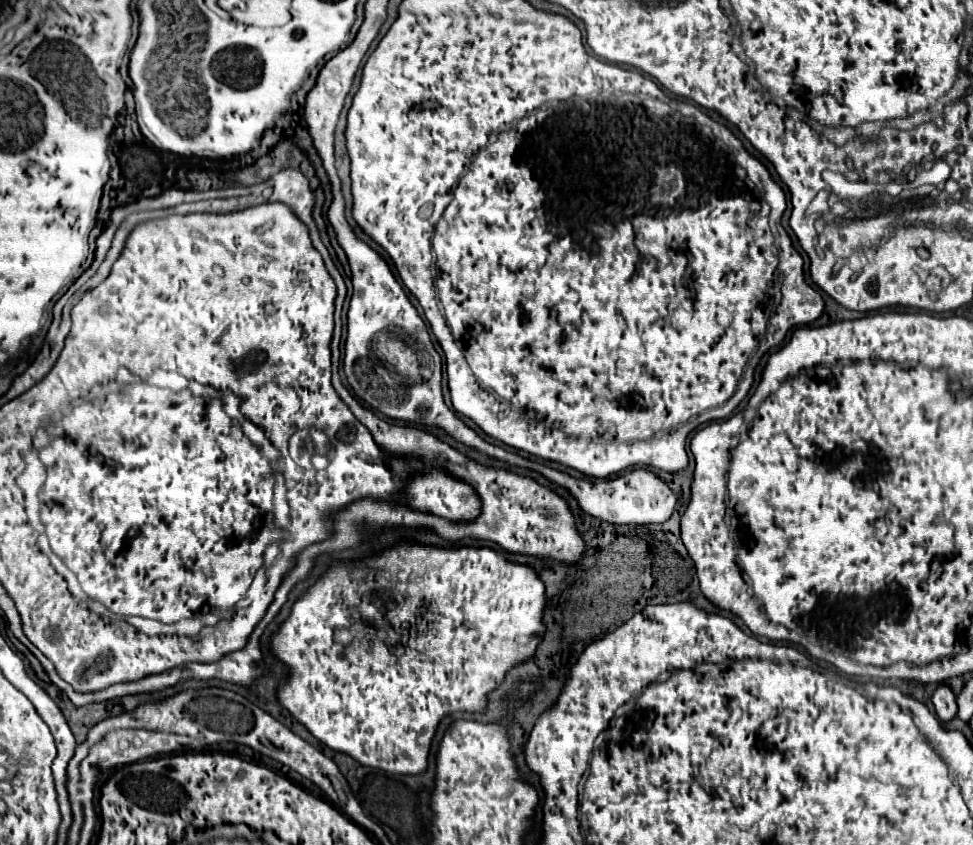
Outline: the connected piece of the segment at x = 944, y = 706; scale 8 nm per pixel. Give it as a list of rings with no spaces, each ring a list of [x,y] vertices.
[[[940,684],[932,696],[932,702],[934,702],[934,708],[936,708],[936,714],[942,718],[942,720],[950,720],[956,716],[956,694],[952,692],[952,688],[948,684]]]

